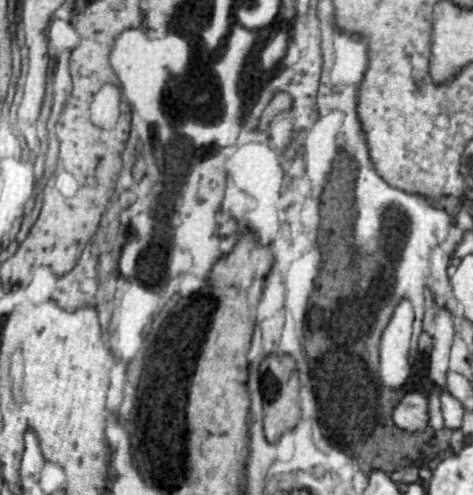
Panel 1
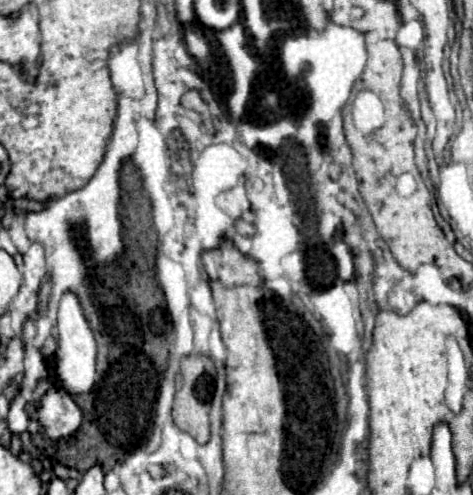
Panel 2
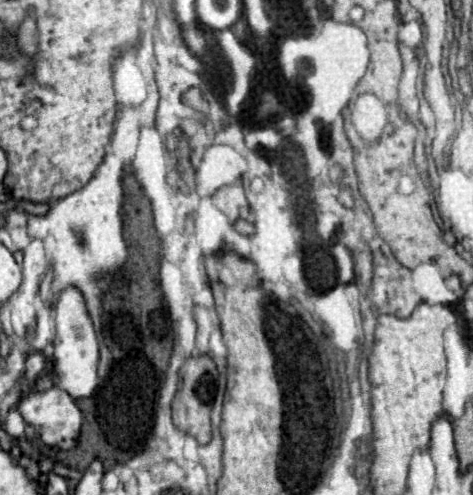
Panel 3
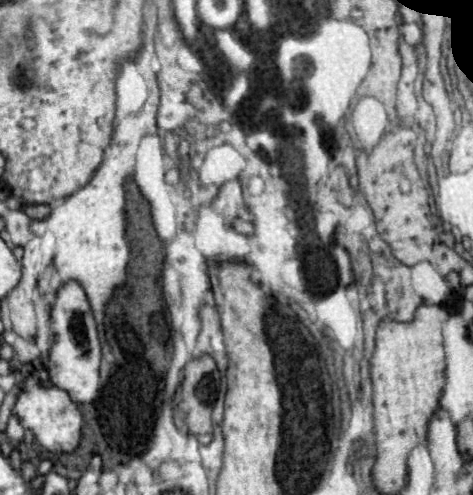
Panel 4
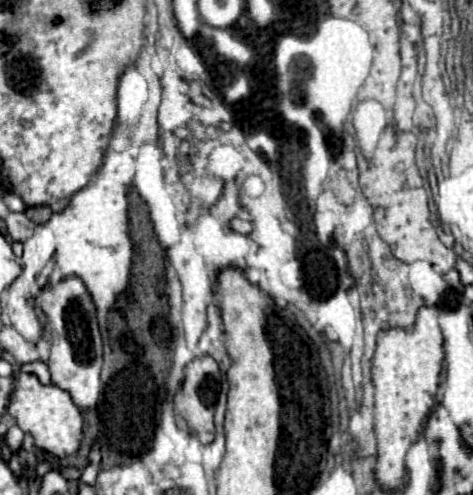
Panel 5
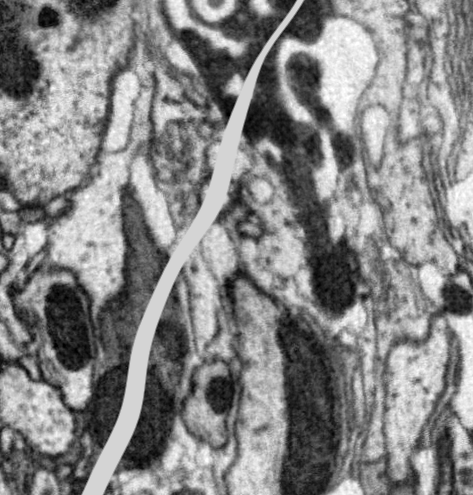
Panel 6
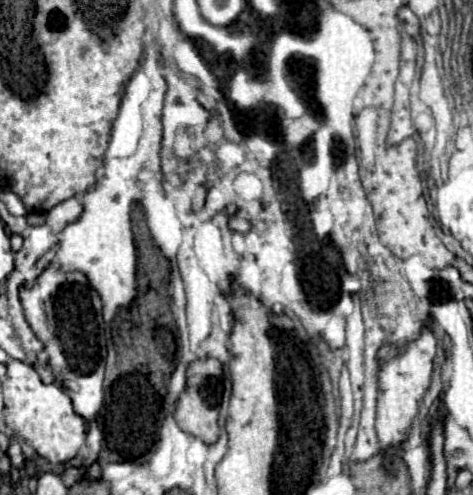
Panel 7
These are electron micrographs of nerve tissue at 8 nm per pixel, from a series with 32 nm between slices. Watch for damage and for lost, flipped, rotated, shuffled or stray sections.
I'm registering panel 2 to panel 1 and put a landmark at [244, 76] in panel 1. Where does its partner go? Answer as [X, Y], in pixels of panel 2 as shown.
[228, 76]

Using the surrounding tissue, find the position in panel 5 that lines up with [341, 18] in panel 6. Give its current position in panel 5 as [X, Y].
[339, 17]

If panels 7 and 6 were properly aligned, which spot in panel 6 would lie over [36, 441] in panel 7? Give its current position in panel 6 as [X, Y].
[28, 438]

